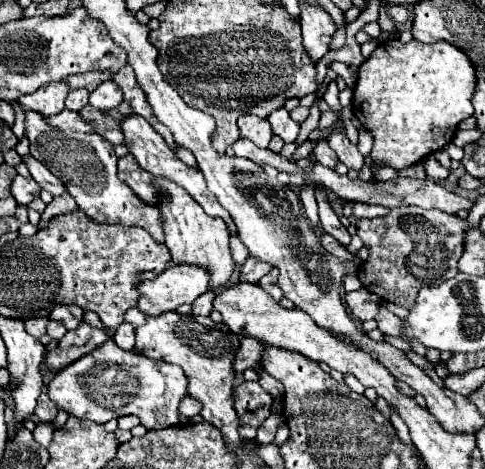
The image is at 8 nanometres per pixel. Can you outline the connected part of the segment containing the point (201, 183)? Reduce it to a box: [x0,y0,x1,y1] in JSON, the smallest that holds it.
[123,115,237,235]

